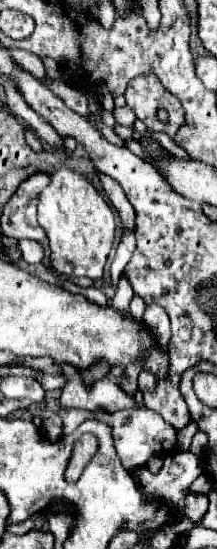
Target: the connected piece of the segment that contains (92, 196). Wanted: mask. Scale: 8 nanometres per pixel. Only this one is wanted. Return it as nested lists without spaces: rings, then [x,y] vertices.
[[[60,168],[58,172],[54,172],[50,176],[50,184],[40,192],[38,200],[40,200],[38,202],[38,222],[46,230],[46,236],[48,236],[52,268],[70,278],[88,276],[92,280],[100,280],[104,274],[108,254],[114,244],[114,236],[116,236],[114,212],[110,210],[106,200],[100,196],[100,192],[82,174],[76,174],[68,168]]]

